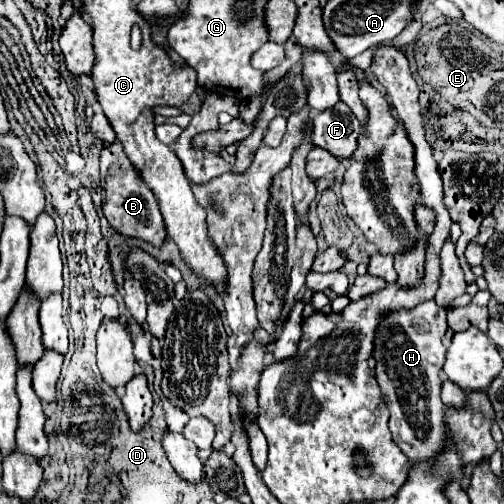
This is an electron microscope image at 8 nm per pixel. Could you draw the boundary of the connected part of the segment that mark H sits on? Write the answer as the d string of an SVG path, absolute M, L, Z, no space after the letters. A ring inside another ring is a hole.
M434 300L422 302L412 310L398 310L384 316L378 332L376 332L376 346L374 346L374 358L376 358L376 380L380 384L380 390L384 394L384 402L390 410L390 432L392 440L402 448L402 452L410 458L410 462L426 462L434 460L444 446L444 412L446 406L440 400L440 388L442 388L442 366L444 366L444 354L446 348L442 344L442 336L446 334L446 308L440 308L434 304Z

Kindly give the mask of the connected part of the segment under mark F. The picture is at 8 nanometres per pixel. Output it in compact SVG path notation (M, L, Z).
M340 102L334 108L328 108L314 116L312 120L312 144L324 148L336 158L350 158L356 150L360 138L360 122L350 112L350 108Z

